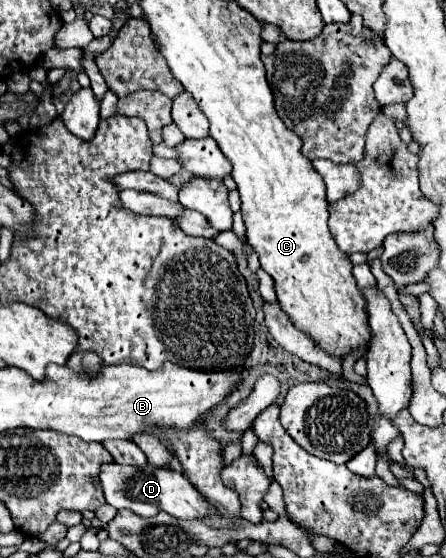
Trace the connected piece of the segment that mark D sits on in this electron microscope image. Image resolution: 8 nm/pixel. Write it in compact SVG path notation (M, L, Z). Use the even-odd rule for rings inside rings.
M105 463L105 467L101 467L99 481L109 505L115 509L129 509L141 517L153 517L159 511L165 511L177 519L197 519L213 511L213 507L201 499L199 491L183 477L183 473L169 467L155 467L147 463L143 469L137 469L133 465Z

